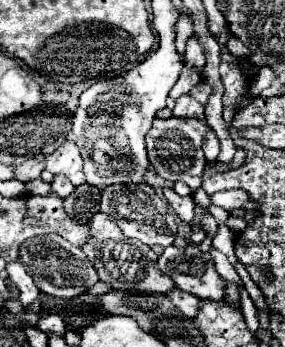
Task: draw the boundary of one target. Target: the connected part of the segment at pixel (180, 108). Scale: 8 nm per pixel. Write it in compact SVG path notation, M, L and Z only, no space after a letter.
M187 94L187 96L177 98L175 108L173 108L173 116L191 116L191 118L201 118L201 120L205 120L203 110L205 110L205 106L199 104L193 96Z

